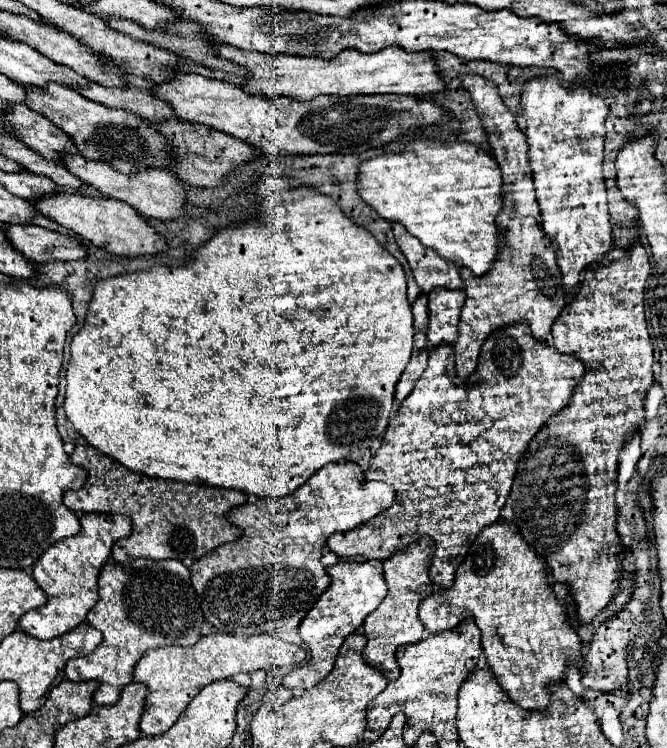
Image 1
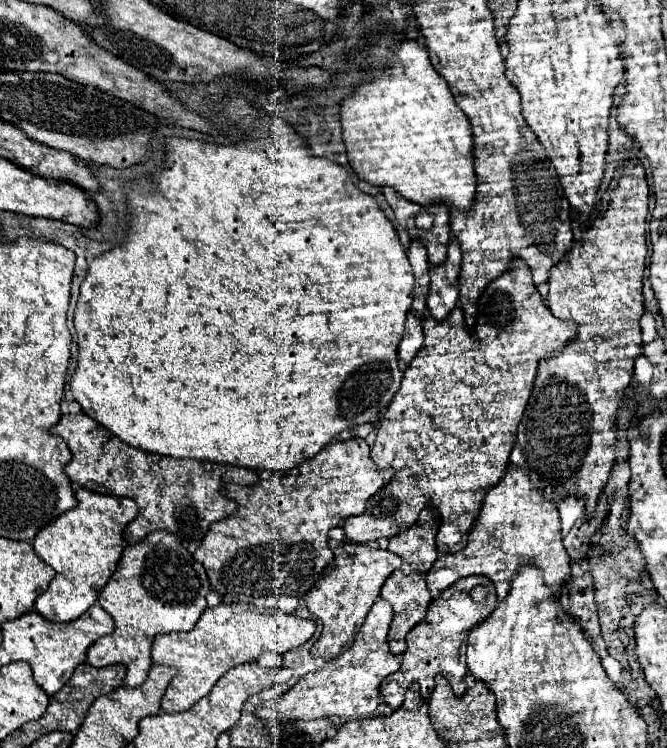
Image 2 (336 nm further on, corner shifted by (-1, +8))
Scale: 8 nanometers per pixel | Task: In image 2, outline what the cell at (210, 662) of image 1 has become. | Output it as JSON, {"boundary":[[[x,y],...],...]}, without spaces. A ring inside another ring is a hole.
{"boundary":[[[217,604],[215,608],[207,608],[193,630],[189,632],[169,632],[155,636],[153,640],[153,664],[173,666],[177,676],[169,682],[161,708],[165,712],[183,712],[189,710],[197,700],[207,696],[215,682],[233,666],[255,662],[265,650],[285,654],[293,648],[303,646],[315,632],[313,620],[303,620],[295,614],[249,608],[243,604]]]}

